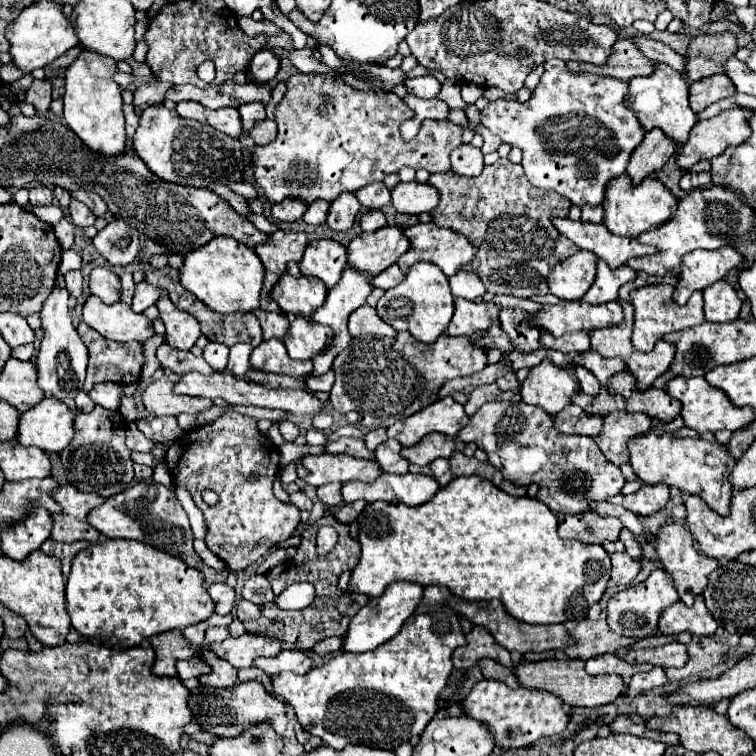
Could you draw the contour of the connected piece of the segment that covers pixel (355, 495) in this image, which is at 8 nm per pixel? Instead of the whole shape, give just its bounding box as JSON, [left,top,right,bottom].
[342,473,440,505]

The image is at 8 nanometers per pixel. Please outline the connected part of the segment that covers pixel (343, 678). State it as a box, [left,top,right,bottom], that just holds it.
[272,613,466,751]

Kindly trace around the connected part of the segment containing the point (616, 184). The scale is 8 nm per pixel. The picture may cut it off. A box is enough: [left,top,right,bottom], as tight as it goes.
[602,175,678,237]

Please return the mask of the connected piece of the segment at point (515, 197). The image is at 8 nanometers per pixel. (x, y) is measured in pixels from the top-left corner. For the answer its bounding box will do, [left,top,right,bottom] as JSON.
[428,159,580,299]

